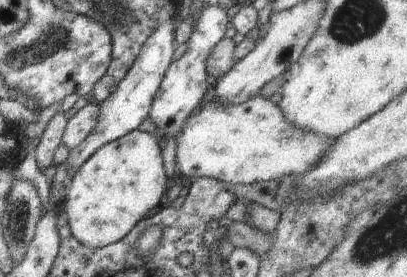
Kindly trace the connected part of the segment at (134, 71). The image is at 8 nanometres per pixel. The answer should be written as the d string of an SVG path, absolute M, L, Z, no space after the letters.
M167 19L161 22L157 30L142 44L138 57L131 65L125 78L117 85L115 92L99 103L100 113L95 128L87 135L87 138L70 151L64 161L67 169L67 177L72 177L80 166L105 143L117 140L133 129L138 129L139 124L148 117L155 93L163 80L167 67L171 64L171 56L175 50L175 28Z

